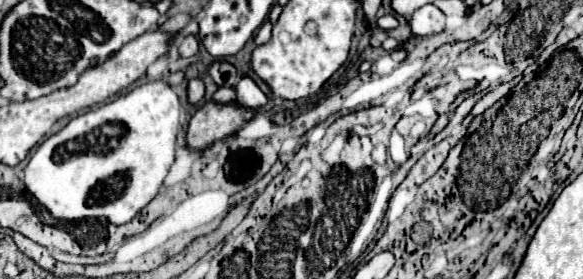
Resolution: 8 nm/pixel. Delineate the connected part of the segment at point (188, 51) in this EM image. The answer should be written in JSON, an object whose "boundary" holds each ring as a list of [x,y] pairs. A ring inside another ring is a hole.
{"boundary":[[[187,35],[187,37],[179,39],[177,47],[179,47],[181,57],[193,57],[193,55],[199,53],[199,41],[197,41],[195,35]]]}

